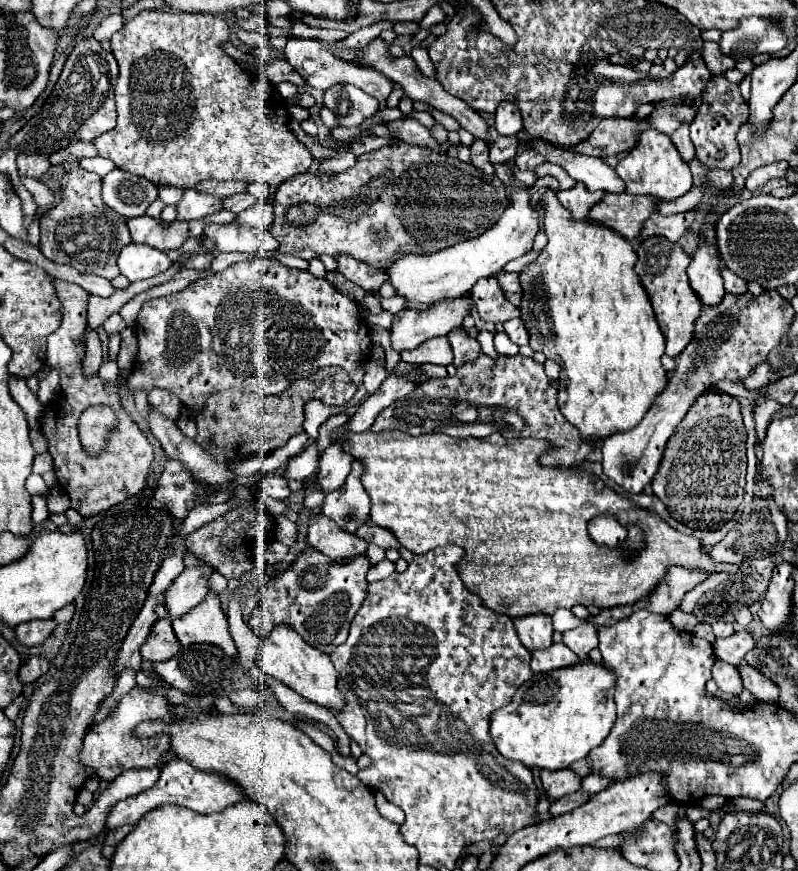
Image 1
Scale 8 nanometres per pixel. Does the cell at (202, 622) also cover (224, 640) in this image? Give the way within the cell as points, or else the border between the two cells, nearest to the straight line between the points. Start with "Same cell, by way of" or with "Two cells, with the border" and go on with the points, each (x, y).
Same cell, by way of (215, 627)

